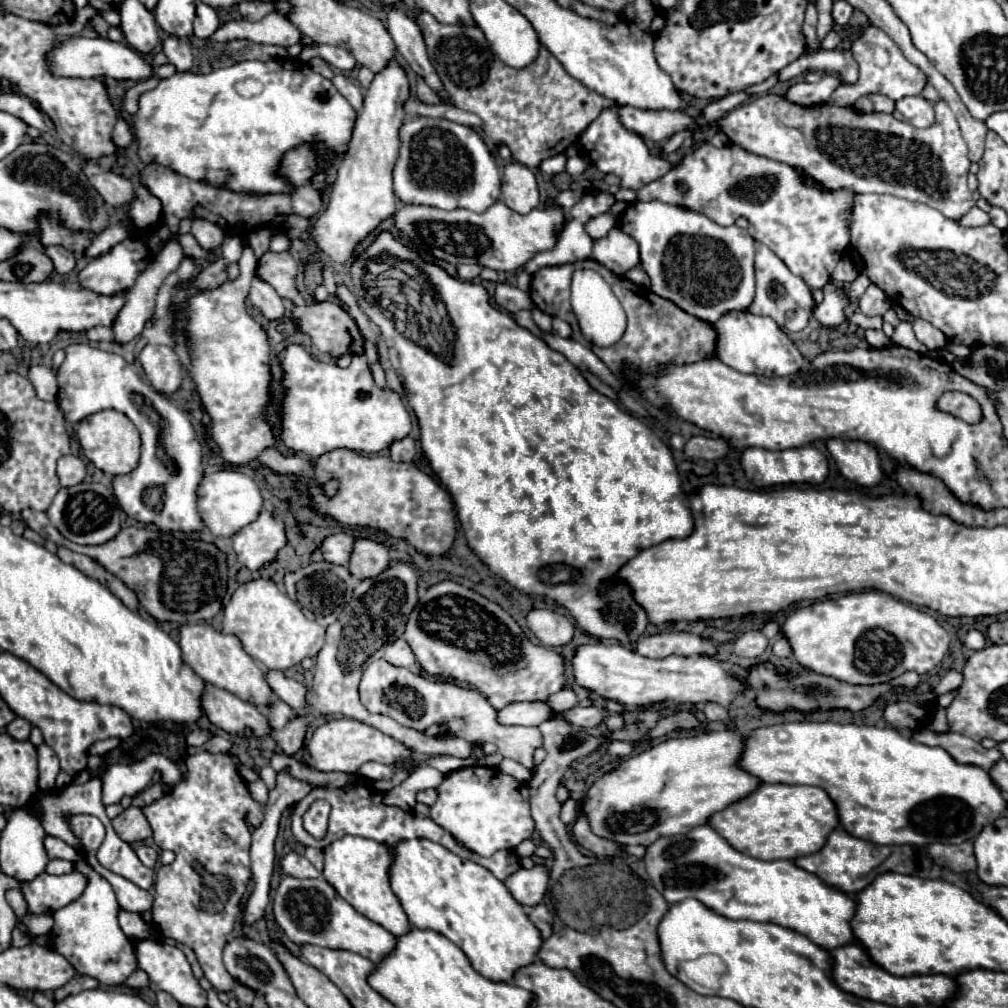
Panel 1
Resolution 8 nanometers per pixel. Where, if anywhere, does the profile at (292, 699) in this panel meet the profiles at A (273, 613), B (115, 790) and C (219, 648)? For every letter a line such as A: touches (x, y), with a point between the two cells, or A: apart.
A: touches (277, 669)
B: apart
C: touches (267, 683)

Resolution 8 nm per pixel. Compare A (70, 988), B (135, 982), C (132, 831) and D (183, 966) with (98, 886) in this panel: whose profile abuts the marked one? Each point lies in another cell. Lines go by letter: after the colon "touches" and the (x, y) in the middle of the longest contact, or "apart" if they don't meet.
A: touches (90, 976)
B: touches (128, 976)
C: apart
D: touches (135, 956)

